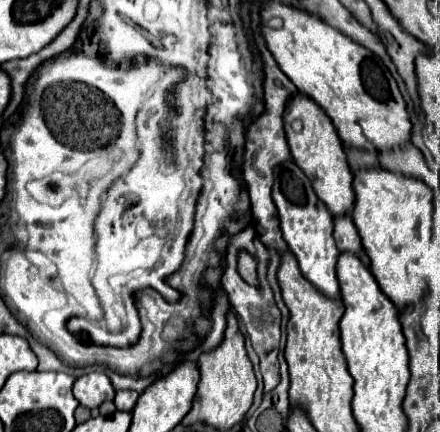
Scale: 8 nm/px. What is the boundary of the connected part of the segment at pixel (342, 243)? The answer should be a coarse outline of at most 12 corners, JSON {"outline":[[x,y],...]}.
{"outline":[[350,215],[334,217],[334,239],[340,251],[360,249]]}

